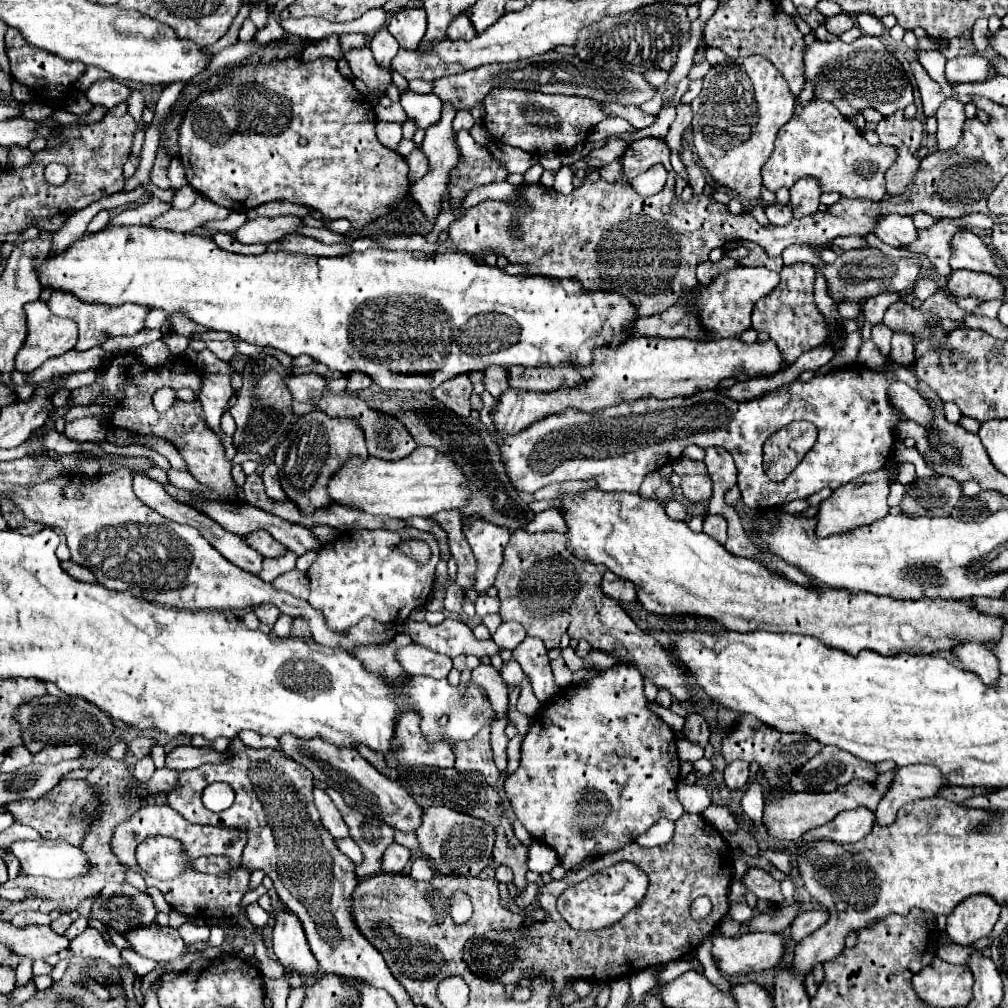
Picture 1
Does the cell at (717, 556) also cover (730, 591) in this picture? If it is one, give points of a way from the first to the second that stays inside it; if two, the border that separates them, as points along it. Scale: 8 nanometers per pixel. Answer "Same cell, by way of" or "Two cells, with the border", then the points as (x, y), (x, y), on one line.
Same cell, by way of (726, 579)

